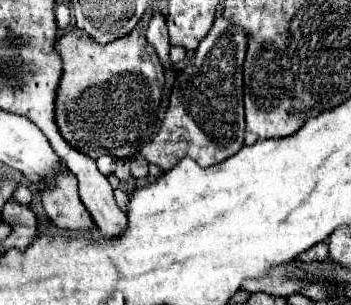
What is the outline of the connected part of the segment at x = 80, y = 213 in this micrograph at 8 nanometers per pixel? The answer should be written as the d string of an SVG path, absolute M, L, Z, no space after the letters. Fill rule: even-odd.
M62 168L62 174L54 178L54 186L50 186L50 190L42 190L42 204L48 218L60 228L76 230L94 226L88 210L78 196L76 178L68 168Z

